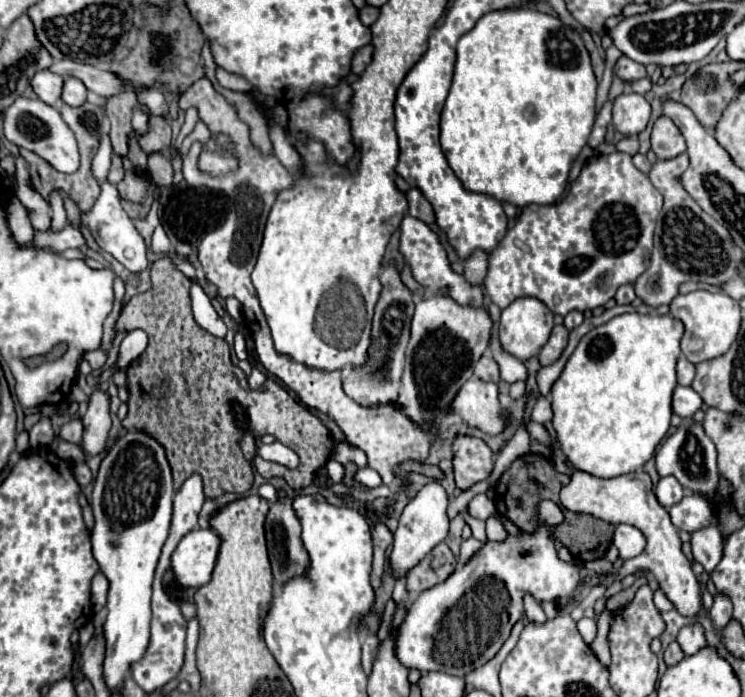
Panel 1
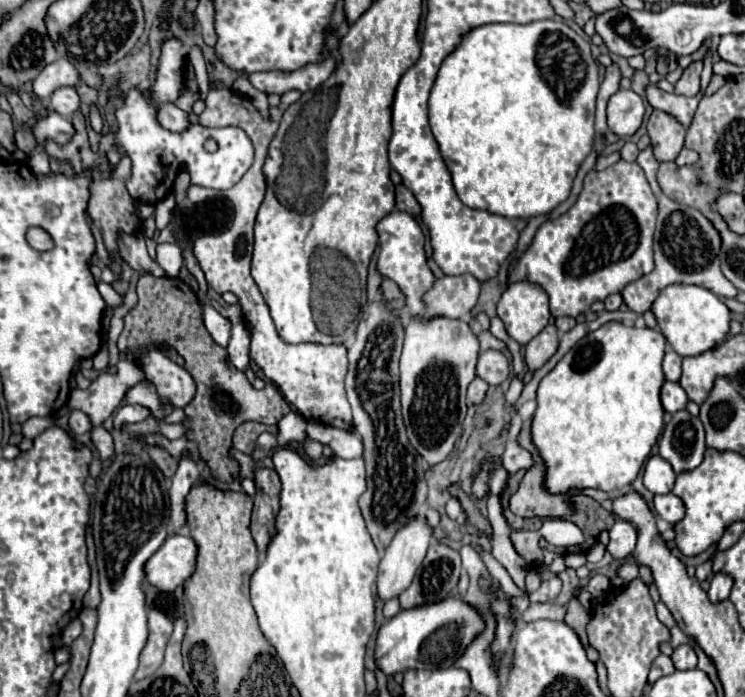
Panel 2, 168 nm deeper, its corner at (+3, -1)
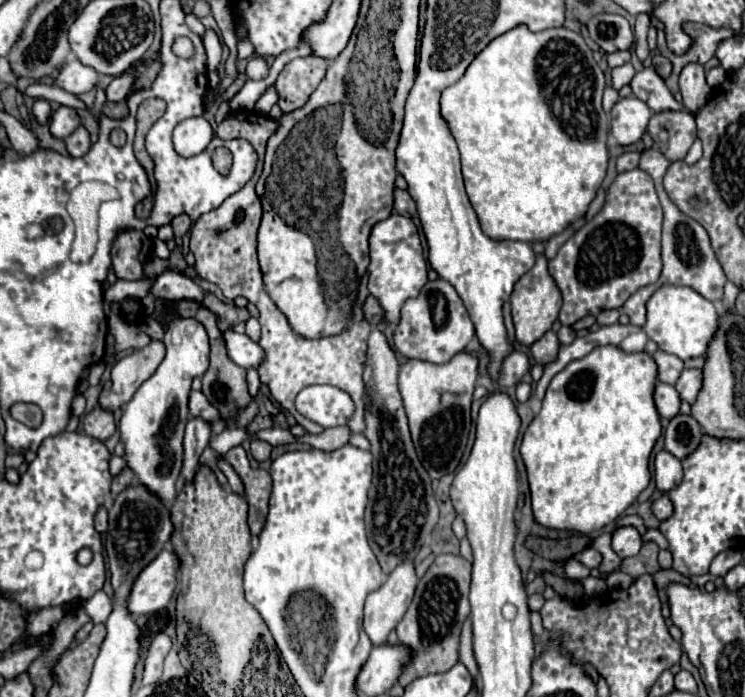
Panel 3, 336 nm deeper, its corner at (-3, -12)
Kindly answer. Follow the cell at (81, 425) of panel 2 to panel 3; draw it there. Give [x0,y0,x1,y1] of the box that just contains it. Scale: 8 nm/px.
[82,406,116,440]

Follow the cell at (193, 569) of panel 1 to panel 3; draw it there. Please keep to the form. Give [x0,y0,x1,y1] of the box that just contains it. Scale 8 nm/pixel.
[126,552,178,616]

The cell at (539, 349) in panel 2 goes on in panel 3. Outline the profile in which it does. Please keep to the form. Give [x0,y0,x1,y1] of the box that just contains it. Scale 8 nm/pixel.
[530,330,560,364]

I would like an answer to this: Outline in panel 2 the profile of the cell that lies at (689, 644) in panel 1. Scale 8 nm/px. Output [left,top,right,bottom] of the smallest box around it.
[672,643,696,669]

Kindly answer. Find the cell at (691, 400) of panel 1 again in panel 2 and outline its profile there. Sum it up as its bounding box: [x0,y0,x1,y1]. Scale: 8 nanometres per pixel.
[662,381,688,413]

